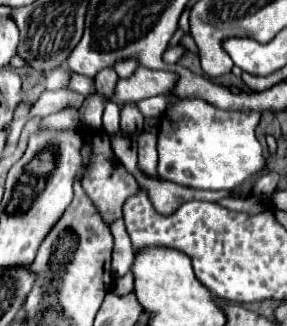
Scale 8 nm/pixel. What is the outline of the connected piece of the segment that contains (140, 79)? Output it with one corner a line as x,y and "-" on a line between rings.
139,67
131,77
117,81
112,96
120,96
120,91
126,91
129,99
139,101
145,97
169,95
169,89
175,85
175,81
177,81
177,77
173,73

